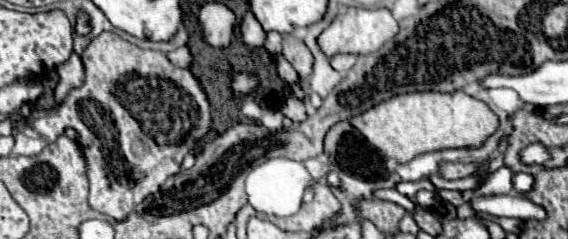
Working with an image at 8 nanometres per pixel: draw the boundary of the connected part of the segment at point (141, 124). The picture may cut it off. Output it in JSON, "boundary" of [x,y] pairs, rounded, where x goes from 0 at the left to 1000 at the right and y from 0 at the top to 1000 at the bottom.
{"boundary":[[[178,134],[167,151],[150,192],[143,259],[150,276],[150,343],[129,368],[90,469],[62,494],[58,536],[90,594],[118,536],[136,552],[136,603],[153,678],[160,870],[213,921],[262,812],[280,795],[298,736],[312,728],[329,636],[371,544],[368,418],[357,360],[333,293],[308,285],[287,218],[241,201],[213,167],[202,134]]]}

